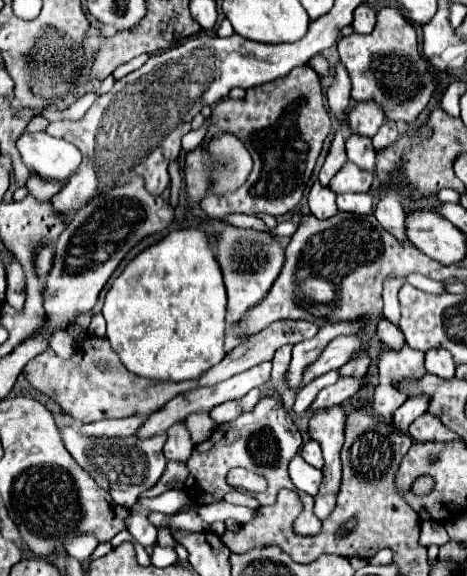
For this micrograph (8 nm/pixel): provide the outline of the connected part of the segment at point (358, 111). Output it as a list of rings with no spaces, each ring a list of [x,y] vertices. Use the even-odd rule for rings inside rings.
[[[358,102],[348,112],[348,128],[350,134],[360,136],[374,136],[384,122],[384,112],[374,102]]]

